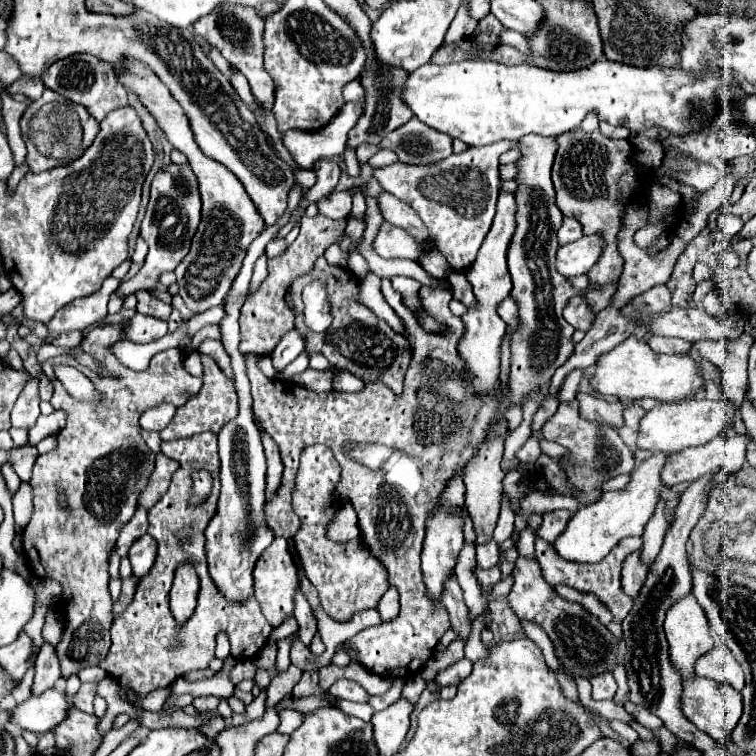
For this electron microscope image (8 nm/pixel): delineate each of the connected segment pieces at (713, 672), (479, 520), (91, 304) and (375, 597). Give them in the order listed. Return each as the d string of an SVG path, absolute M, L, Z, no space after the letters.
M714 647L694 663L698 677L710 677L718 683L728 683L742 691L742 667L726 647Z
M488 435L484 445L480 447L480 451L474 455L474 459L470 459L470 463L464 469L466 507L468 507L468 513L470 513L472 521L474 521L474 531L476 531L478 545L492 539L492 531L494 531L498 515L500 515L502 479L504 479L504 471L500 469L502 453L504 453L504 439L500 439L496 435Z
M109 276L103 281L100 291L76 299L70 305L64 305L48 323L44 323L46 329L50 333L72 333L72 331L84 331L86 327L98 323L102 317L108 315L106 303L120 283L120 280Z
M316 444L304 449L292 497L292 505L302 523L296 533L296 549L306 577L318 591L324 611L334 621L348 621L358 611L376 609L382 593L388 589L390 583L386 569L376 561L376 557L372 557L372 553L366 549L362 539L338 543L326 537L332 517L336 515L336 511L342 509L342 501L334 497L334 489L338 483L340 483L340 469L338 463L334 463L330 448Z

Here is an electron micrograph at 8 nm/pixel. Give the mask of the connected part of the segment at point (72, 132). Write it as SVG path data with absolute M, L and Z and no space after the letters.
M44 89L42 97L28 105L28 109L22 115L20 127L22 139L28 147L28 161L32 173L40 173L58 165L68 165L70 161L78 159L78 155L82 155L84 149L92 145L100 131L98 123L88 115L84 107L64 99L52 89Z

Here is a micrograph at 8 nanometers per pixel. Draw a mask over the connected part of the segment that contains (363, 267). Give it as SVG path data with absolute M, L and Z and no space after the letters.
M350 251L348 267L350 267L358 277L364 277L364 275L368 273L368 263L366 263L366 259L364 259L358 251Z

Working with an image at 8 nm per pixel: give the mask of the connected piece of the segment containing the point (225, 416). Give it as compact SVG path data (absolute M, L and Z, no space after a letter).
M202 355L202 363L204 363L204 385L202 385L200 393L192 395L182 407L178 407L170 425L160 431L162 441L190 437L190 435L196 435L202 431L218 433L228 421L232 421L238 415L238 397L236 397L234 383L228 377L224 377L224 373L220 371L220 367L216 365L216 361L212 357Z

